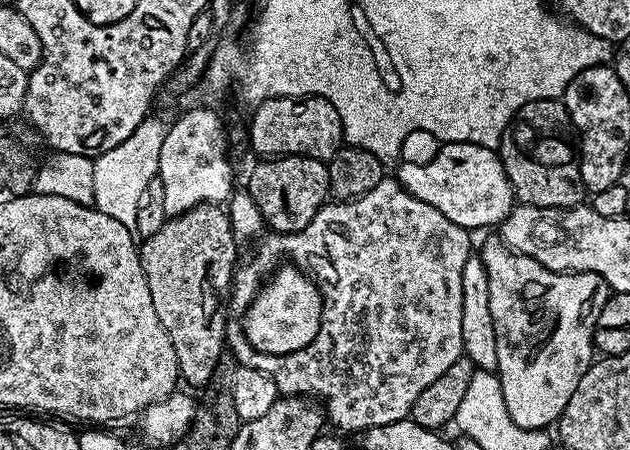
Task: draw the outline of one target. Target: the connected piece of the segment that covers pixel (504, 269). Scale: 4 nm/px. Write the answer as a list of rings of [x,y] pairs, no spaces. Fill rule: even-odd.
[[[501,238],[484,241],[480,255],[488,270],[488,303],[492,309],[492,326],[496,326],[496,375],[504,394],[504,406],[508,406],[508,414],[516,426],[549,429],[557,425],[564,406],[568,406],[568,398],[572,398],[580,378],[596,359],[594,327],[612,289],[595,272],[548,270],[536,258],[514,251]]]

